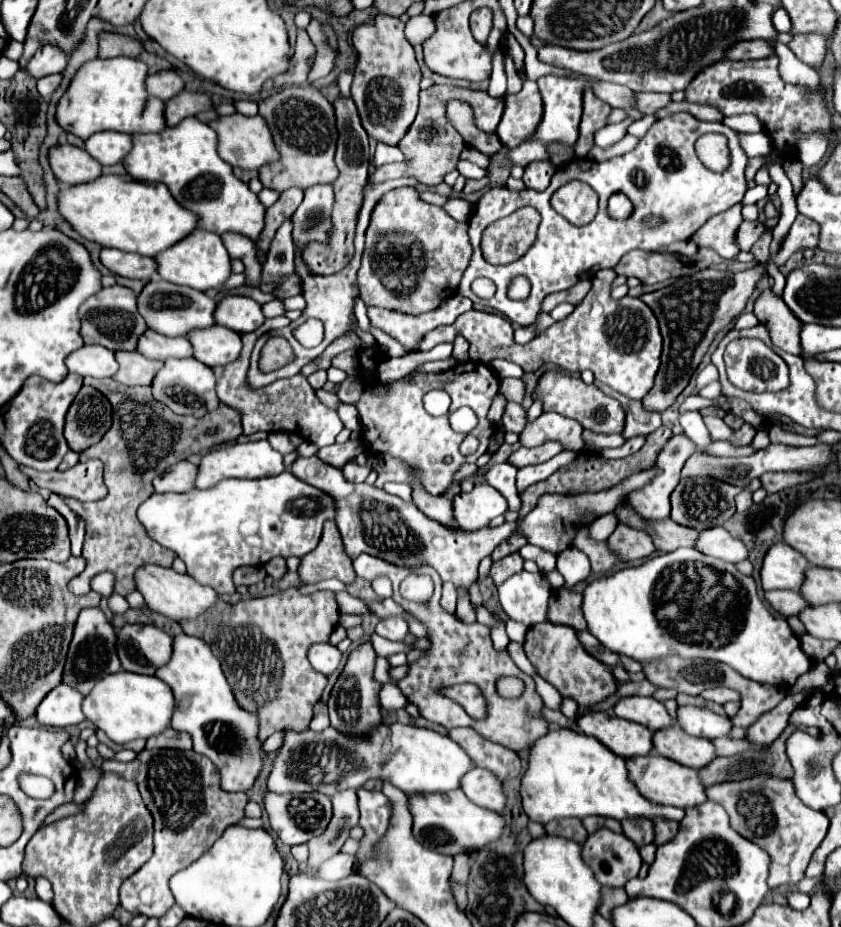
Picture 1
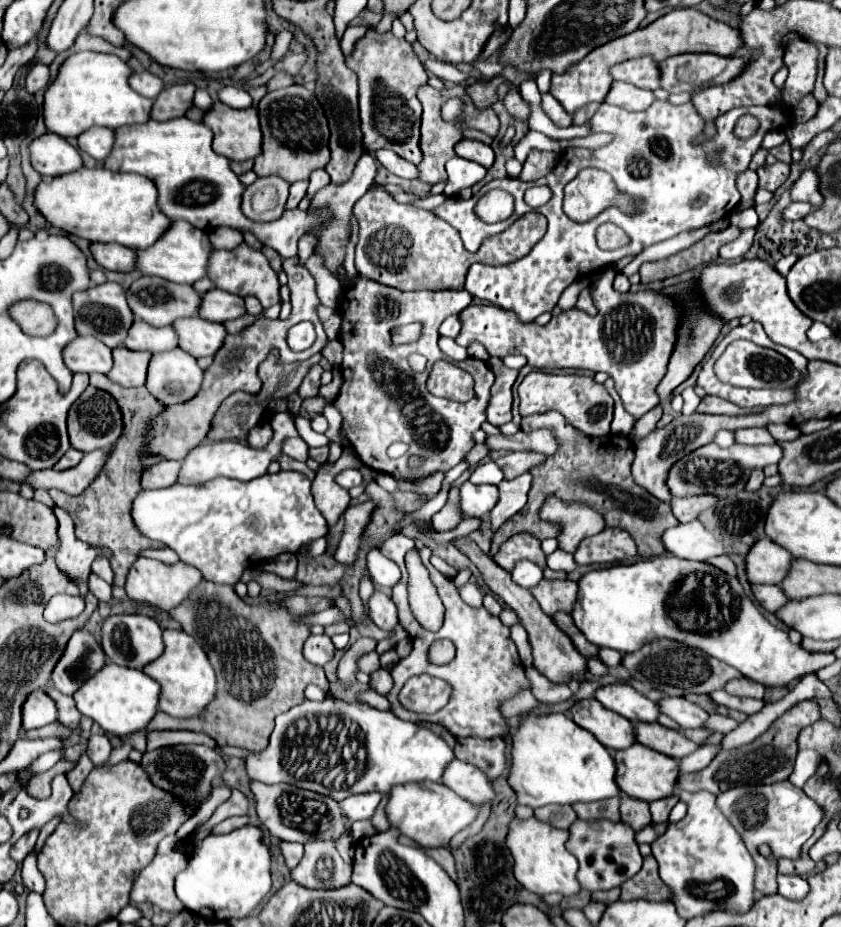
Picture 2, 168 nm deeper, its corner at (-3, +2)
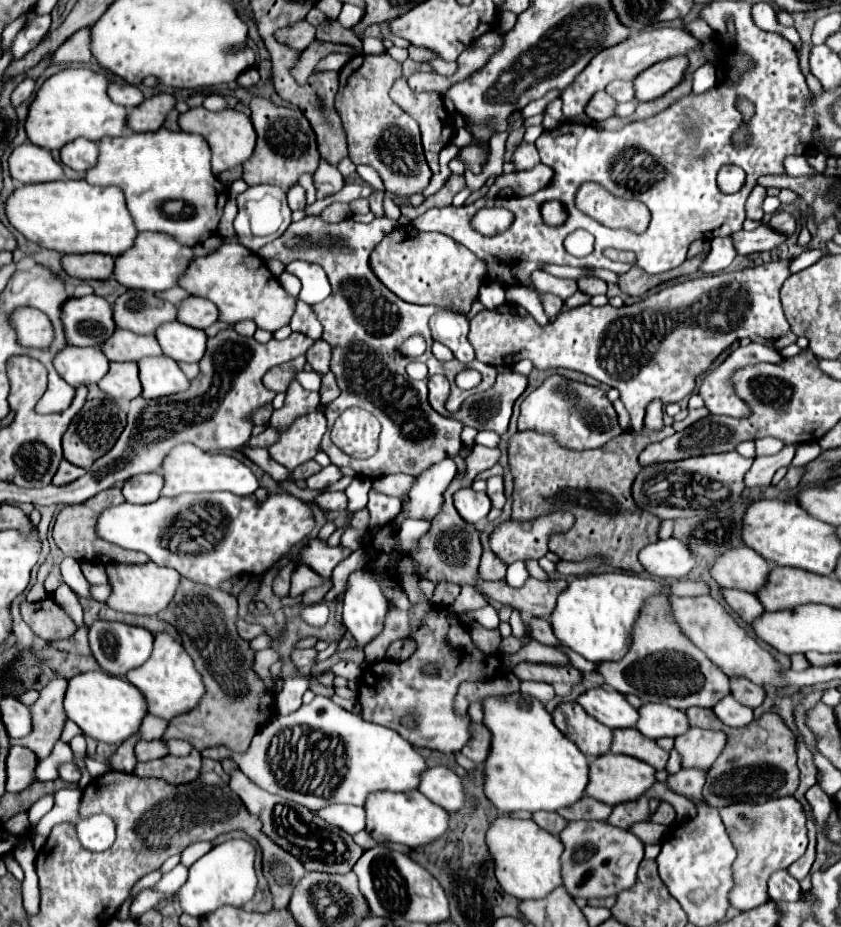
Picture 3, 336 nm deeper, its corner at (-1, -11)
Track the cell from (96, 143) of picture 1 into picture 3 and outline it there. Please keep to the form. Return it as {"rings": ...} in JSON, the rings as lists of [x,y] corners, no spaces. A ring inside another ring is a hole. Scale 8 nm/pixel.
{"rings":[[[74,139],[60,149],[60,161],[74,171],[86,171],[96,165],[98,145],[86,139]]]}

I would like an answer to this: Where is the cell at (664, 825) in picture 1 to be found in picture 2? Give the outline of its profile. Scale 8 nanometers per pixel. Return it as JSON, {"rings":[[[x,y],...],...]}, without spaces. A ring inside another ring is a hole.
{"rings":[[[668,796],[664,800],[656,800],[650,804],[650,812],[652,812],[652,822],[654,824],[662,824],[668,822],[670,810],[674,808],[674,804],[678,802],[678,796]]]}

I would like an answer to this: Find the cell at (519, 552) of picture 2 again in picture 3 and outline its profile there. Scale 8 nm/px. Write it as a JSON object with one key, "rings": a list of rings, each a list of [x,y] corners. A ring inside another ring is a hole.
{"rings":[[[556,511],[548,513],[546,517],[538,517],[534,521],[504,521],[500,523],[492,535],[490,535],[490,549],[504,559],[508,565],[514,561],[526,561],[526,559],[542,559],[550,549],[548,549],[548,539],[554,533],[566,533],[574,525],[574,515],[570,511]]]}

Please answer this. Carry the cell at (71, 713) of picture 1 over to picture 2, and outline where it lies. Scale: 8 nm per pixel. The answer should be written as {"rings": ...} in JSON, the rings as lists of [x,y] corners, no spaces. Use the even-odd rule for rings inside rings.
{"rings":[[[36,690],[28,700],[24,702],[24,712],[22,712],[22,726],[26,730],[32,728],[42,728],[58,720],[58,708],[56,702],[44,692]]]}

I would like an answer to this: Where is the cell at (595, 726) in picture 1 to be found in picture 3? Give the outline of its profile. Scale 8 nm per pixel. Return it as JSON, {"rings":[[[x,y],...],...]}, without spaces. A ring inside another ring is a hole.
{"rings":[[[560,703],[552,711],[554,725],[586,755],[586,757],[600,757],[610,749],[612,731],[590,717],[578,703]]]}

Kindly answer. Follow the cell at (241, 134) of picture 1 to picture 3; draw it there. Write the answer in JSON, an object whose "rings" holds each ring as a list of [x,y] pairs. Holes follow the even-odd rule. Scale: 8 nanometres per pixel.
{"rings":[[[194,107],[194,109],[188,109],[186,113],[182,113],[178,117],[178,125],[180,125],[182,131],[200,133],[208,141],[208,145],[212,149],[212,173],[214,175],[220,175],[222,171],[244,163],[254,153],[256,131],[254,131],[254,125],[252,125],[250,117],[246,117],[240,111],[226,109],[226,111],[216,111],[214,113],[214,111],[206,111],[204,107]]]}

